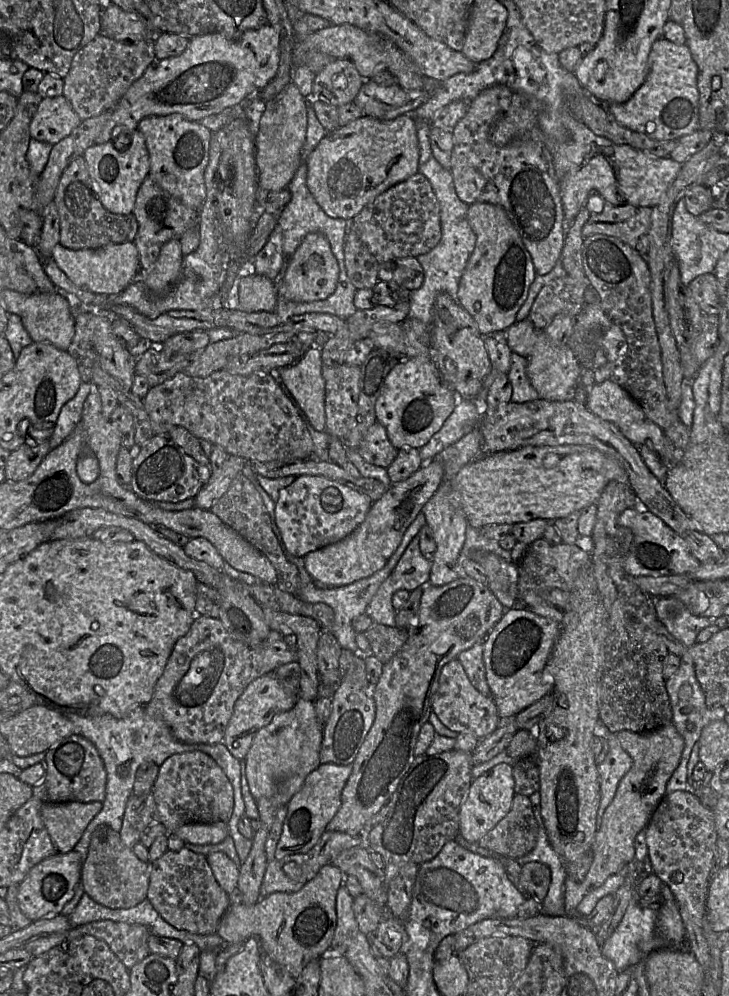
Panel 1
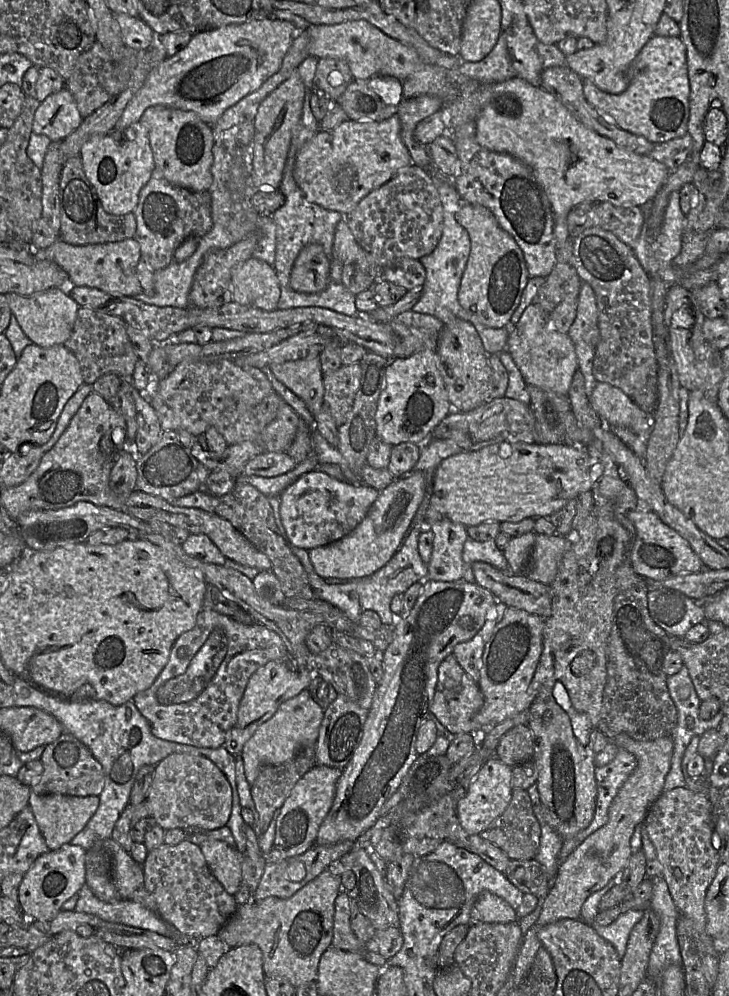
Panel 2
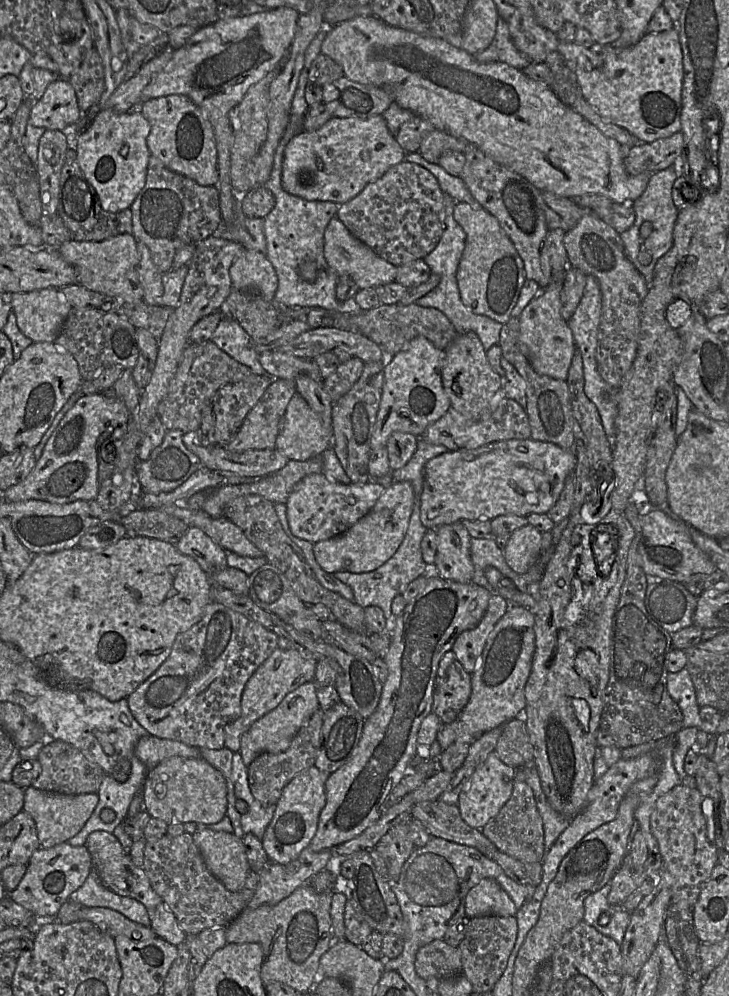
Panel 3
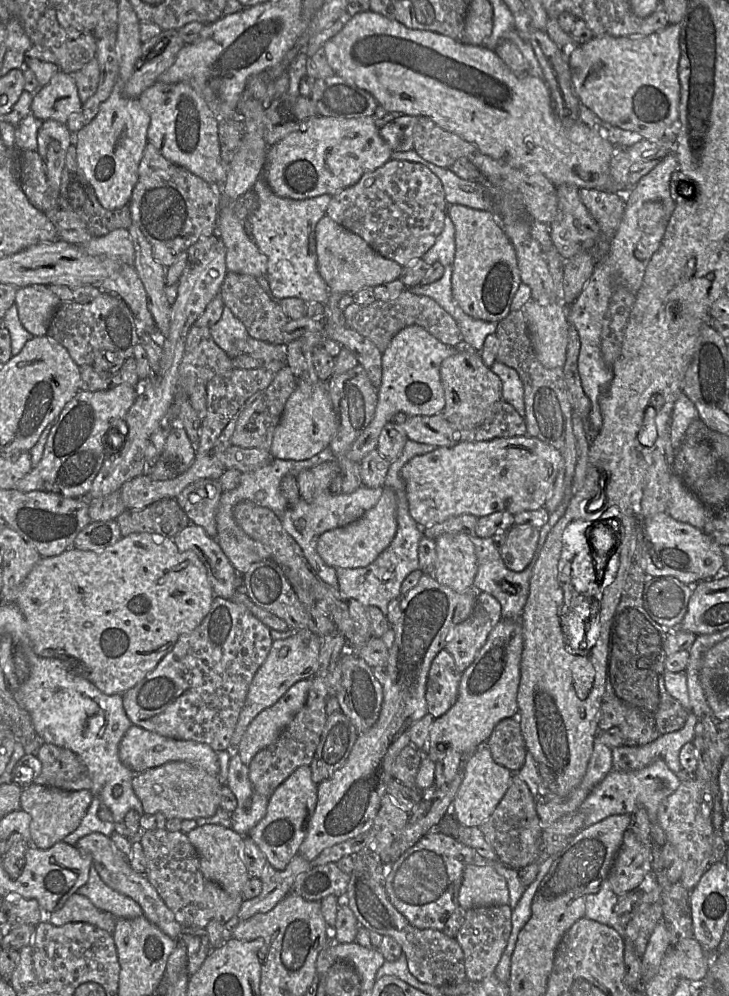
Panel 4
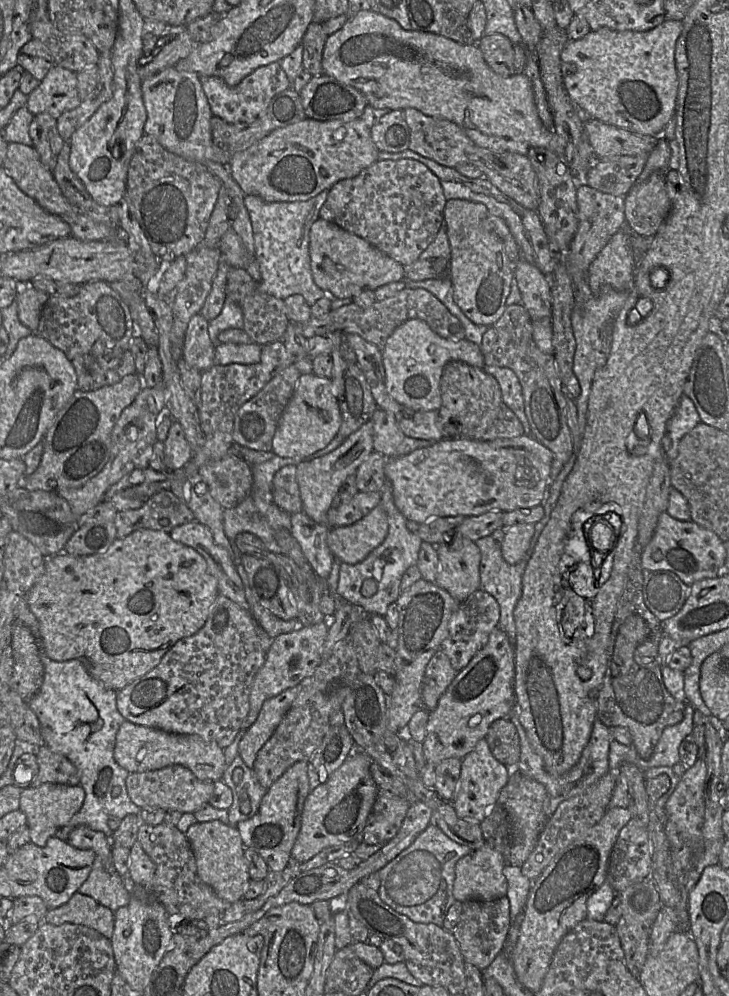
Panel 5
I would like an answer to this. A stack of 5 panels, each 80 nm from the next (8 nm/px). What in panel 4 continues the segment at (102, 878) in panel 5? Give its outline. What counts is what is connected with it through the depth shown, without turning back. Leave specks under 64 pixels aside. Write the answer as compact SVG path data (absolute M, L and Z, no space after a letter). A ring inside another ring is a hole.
M94 864L90 867L87 882L76 893L87 897L97 908L111 913L115 918L134 919L144 915L137 902L102 881Z

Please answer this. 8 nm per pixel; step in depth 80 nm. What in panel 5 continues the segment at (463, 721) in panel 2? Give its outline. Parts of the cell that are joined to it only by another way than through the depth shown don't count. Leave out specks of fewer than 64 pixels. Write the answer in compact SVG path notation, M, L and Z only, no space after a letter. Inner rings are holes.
M438 650L427 664L422 682L424 706L430 712L437 707L440 697L456 677L449 657Z

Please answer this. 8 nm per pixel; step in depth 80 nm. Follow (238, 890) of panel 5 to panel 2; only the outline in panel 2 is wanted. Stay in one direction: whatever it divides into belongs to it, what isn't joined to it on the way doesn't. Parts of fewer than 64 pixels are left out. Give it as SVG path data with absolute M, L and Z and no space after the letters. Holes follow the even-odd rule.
M207 840L199 847L212 874L229 894L235 895L243 880L245 854L220 840Z

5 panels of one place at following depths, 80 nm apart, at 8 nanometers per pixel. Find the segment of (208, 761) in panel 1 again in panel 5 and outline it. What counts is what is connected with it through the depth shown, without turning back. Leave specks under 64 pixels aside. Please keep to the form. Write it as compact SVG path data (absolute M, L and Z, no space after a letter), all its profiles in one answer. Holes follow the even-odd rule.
M179 764L145 772L129 773L126 788L131 801L143 808L159 807L165 811L194 813L209 803L214 792L213 781L198 779L191 770Z

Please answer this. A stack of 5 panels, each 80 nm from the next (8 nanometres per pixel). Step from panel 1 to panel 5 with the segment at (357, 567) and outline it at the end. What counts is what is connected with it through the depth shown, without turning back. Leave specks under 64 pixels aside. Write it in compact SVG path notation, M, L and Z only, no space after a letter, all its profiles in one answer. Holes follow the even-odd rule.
M379 503L356 523L330 529L326 543L336 559L357 564L385 540L388 529L387 514Z

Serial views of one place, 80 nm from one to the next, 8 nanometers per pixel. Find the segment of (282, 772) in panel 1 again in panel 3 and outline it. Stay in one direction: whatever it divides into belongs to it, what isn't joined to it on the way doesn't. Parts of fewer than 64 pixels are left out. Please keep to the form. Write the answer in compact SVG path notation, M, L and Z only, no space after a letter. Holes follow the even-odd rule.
M306 682L288 693L276 708L252 724L249 730L242 735L239 749L243 762L247 767L261 753L280 753L289 748L300 728L320 708L316 693L317 688L314 682Z

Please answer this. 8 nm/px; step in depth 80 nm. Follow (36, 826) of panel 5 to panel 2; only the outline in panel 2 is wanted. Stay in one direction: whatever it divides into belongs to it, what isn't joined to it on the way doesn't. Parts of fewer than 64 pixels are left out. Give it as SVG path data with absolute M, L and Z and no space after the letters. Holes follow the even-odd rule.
M31 791L28 806L30 806L40 832L49 848L56 850L70 841L84 829L95 814L100 803L99 796L65 796L56 794L38 795Z

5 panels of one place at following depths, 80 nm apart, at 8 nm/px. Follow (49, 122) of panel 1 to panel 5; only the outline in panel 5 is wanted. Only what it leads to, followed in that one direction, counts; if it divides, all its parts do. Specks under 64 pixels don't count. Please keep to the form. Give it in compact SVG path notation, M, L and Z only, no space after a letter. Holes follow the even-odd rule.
M54 64L38 87L28 95L26 106L33 115L47 113L58 119L82 102L77 74Z

